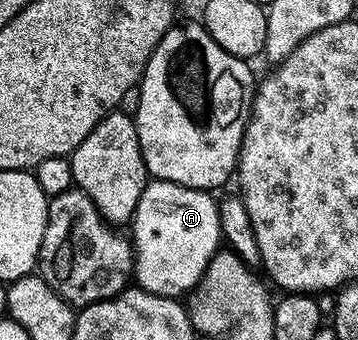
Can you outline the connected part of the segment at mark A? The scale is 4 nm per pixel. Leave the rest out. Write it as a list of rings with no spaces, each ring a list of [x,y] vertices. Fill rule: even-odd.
[[[147,181],[132,219],[134,278],[141,289],[165,298],[178,298],[194,289],[222,242],[218,202],[210,198],[213,197],[207,191],[191,190],[188,186],[177,186],[175,182]]]

